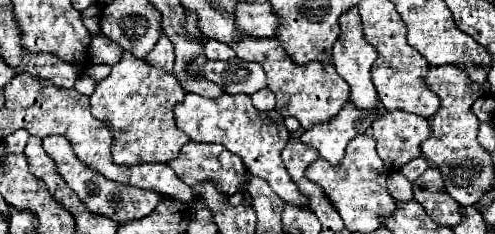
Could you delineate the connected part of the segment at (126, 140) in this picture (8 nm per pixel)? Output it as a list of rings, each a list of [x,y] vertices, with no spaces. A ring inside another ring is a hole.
[[[123,52],[121,60],[113,66],[111,74],[97,84],[90,96],[90,111],[113,134],[113,162],[135,166],[143,162],[169,162],[179,154],[179,148],[189,142],[189,136],[175,126],[173,106],[183,102],[183,88],[175,76],[151,68],[145,60],[135,60]]]

